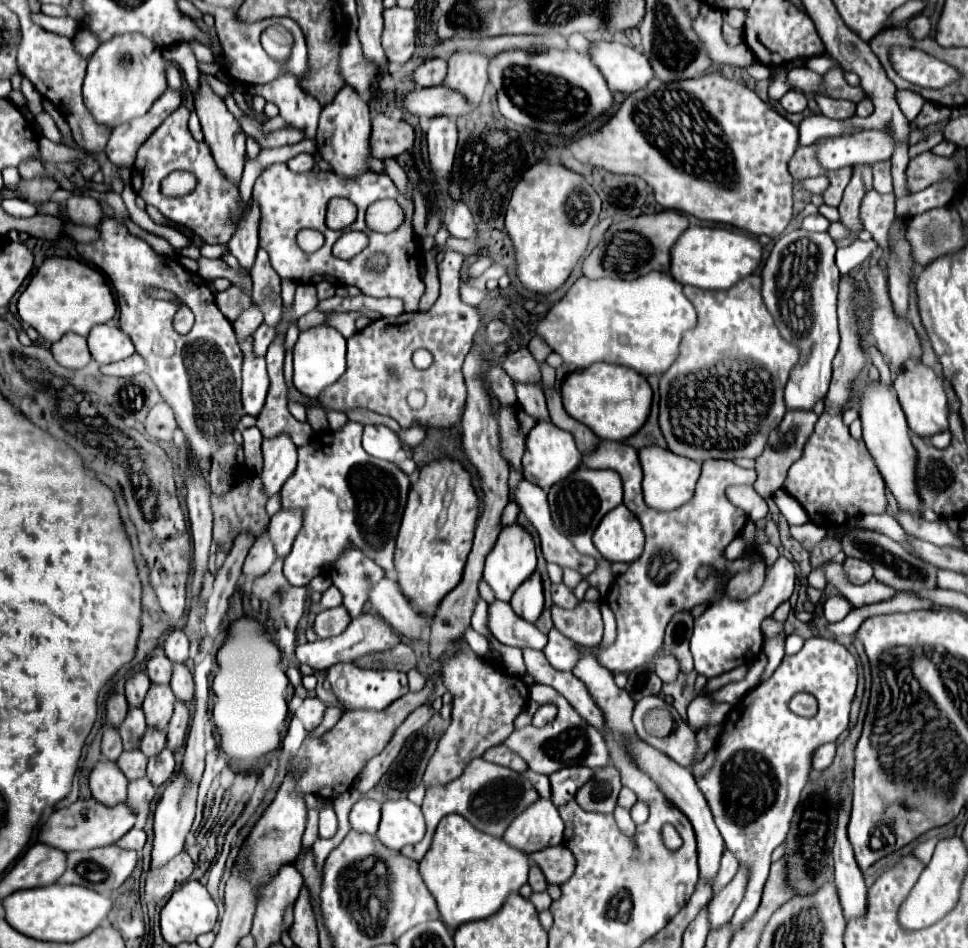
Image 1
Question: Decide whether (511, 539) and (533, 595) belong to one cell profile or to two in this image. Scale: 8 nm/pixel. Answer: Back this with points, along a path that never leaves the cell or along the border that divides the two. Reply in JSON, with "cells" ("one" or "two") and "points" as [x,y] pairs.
{"cells":"two","points":[[510,603],[511,598],[521,587],[521,584],[531,578],[536,571]]}

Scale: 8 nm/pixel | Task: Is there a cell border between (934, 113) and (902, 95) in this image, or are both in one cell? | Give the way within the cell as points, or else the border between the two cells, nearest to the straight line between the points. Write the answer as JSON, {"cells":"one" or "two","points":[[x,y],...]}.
{"cells":"two","points":[[910,123],[915,121],[915,118],[919,115],[919,112],[922,110],[922,107],[925,105],[926,101]]}

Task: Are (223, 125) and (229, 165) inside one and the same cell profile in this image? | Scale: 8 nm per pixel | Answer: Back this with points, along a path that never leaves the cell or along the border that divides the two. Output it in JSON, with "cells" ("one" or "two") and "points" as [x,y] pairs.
{"cells":"one","points":[[225,145]]}

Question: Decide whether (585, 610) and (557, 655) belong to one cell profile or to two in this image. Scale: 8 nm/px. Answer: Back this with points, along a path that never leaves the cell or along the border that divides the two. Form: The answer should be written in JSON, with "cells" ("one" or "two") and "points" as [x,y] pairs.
{"cells":"two","points":[[554,627],[557,628],[559,632],[562,632],[567,638],[571,638],[571,640],[578,642],[585,649]]}

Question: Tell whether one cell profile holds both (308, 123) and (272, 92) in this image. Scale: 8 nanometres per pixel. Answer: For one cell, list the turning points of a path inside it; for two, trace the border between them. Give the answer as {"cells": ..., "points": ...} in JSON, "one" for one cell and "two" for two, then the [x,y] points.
{"cells":"one","points":[[302,98]]}

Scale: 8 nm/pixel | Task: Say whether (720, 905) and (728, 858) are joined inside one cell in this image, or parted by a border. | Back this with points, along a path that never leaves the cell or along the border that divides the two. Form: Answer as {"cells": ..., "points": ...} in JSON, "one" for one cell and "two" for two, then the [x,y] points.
{"cells":"two","points":[[714,893],[727,887],[727,884],[737,875],[741,866]]}

